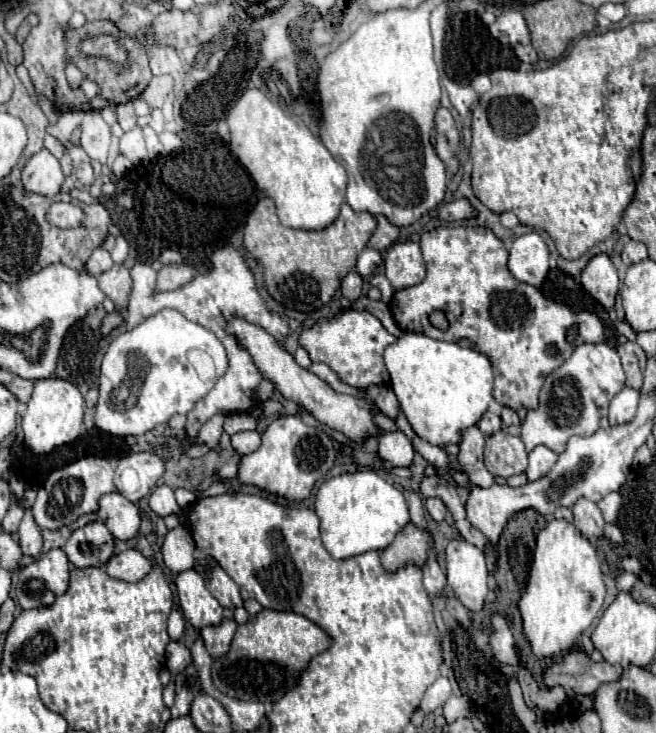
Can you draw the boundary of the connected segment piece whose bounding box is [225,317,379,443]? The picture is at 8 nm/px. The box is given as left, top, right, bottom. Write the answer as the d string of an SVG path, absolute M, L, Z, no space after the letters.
M233 317L227 321L225 325L227 333L231 337L235 337L239 341L239 345L253 357L253 363L257 365L257 369L263 373L263 377L267 381L271 381L275 385L275 389L285 397L295 401L297 405L305 407L319 423L327 425L329 429L335 429L339 433L343 433L347 439L355 441L355 443L363 443L365 439L369 439L371 435L377 435L377 427L373 423L373 413L367 407L365 401L345 395L345 393L337 393L331 389L329 383L321 381L317 375L313 375L309 369L301 367L295 357L273 337L269 335L265 329L261 329L259 325L253 325L241 317Z

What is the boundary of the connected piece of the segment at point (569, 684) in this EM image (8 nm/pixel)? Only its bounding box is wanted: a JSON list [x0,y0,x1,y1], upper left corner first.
[543,651,617,695]

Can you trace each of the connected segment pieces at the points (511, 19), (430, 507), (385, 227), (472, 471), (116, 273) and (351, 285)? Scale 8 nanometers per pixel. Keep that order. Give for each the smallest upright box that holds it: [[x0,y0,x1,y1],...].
[[489,11,531,45],[425,497,447,521],[367,215,399,251],[459,427,493,487],[99,265,131,313],[341,271,363,301]]

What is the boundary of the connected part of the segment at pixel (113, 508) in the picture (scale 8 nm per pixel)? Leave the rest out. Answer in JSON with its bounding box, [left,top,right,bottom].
[99,493,141,541]

